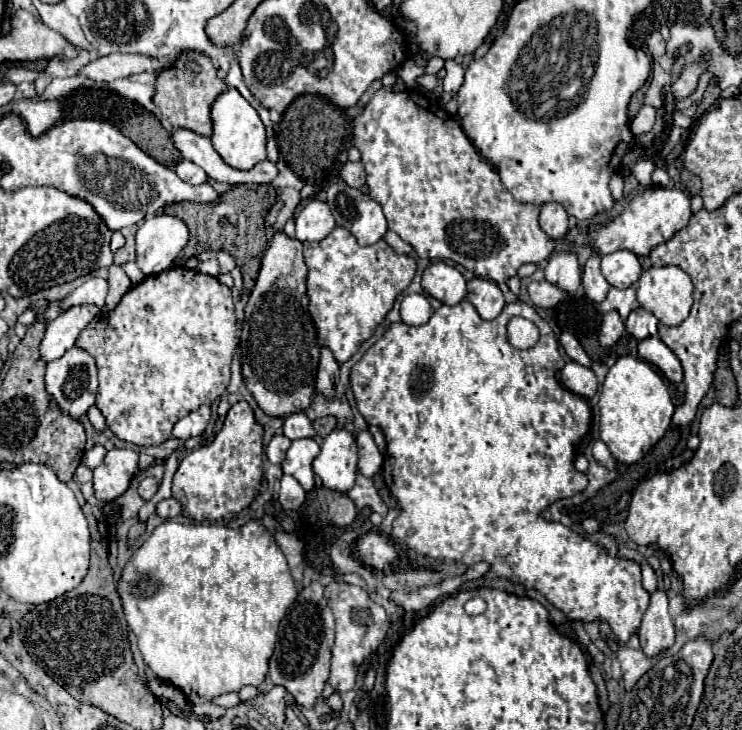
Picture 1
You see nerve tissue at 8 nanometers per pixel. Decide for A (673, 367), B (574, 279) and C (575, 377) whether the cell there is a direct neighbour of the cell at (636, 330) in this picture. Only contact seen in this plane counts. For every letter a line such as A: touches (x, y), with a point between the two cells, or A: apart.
A: touches (648, 337)
B: apart
C: apart

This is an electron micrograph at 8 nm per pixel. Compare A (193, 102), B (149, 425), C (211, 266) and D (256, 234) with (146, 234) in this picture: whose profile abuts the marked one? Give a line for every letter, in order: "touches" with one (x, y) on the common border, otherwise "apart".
A: apart
B: touches (160, 272)
C: apart
D: touches (187, 233)

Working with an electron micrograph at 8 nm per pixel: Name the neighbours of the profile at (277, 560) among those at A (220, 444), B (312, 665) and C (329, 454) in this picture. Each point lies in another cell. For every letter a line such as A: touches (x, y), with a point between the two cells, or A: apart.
A: touches (210, 521)
B: touches (277, 632)
C: apart

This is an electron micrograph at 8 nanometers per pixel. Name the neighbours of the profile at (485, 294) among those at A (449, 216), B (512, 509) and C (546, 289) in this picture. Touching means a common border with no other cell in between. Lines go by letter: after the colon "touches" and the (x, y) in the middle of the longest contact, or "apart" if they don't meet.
A: touches (487, 279)
B: touches (478, 312)
C: apart

